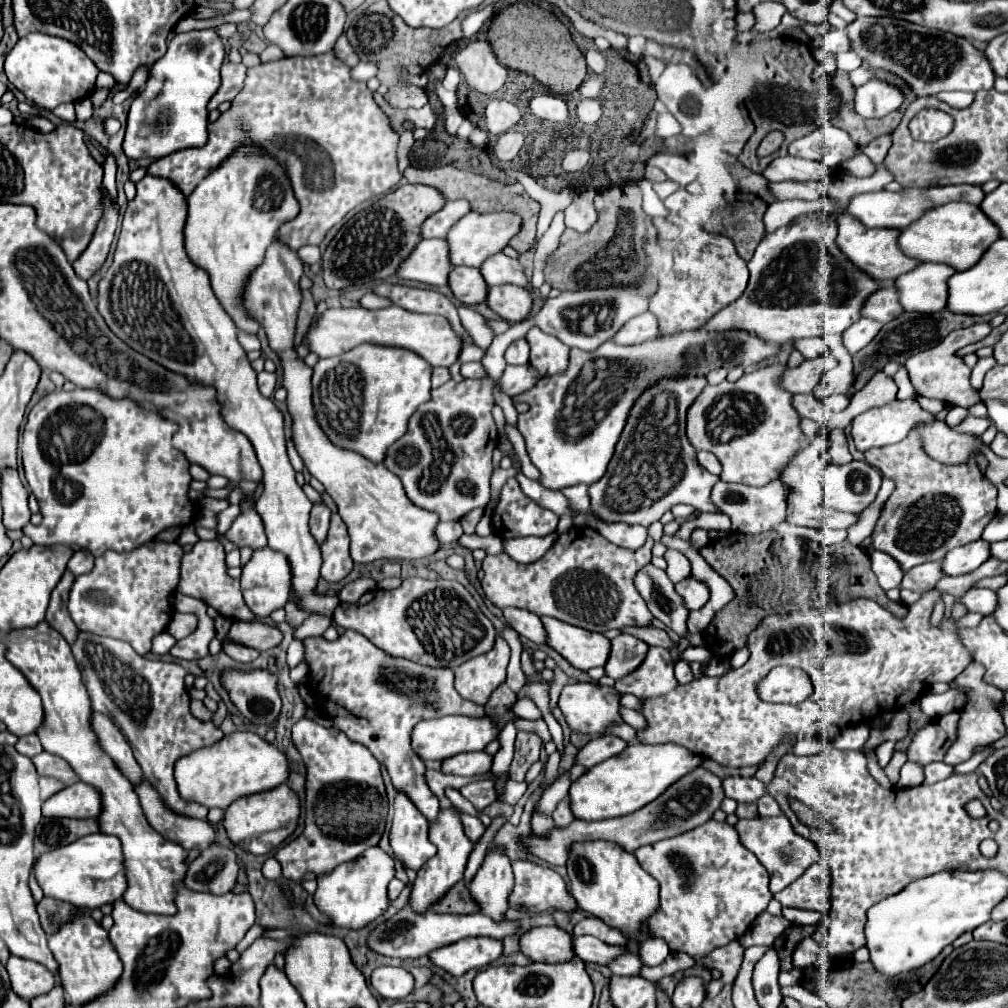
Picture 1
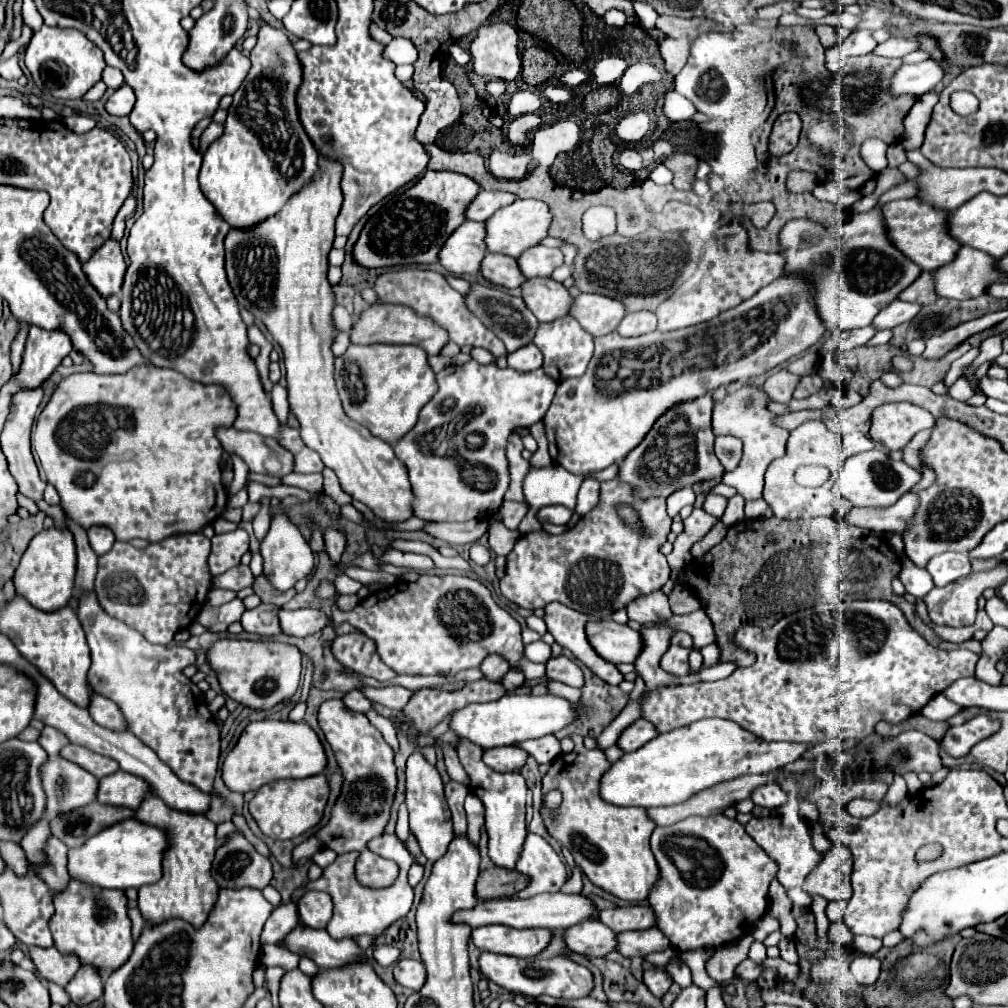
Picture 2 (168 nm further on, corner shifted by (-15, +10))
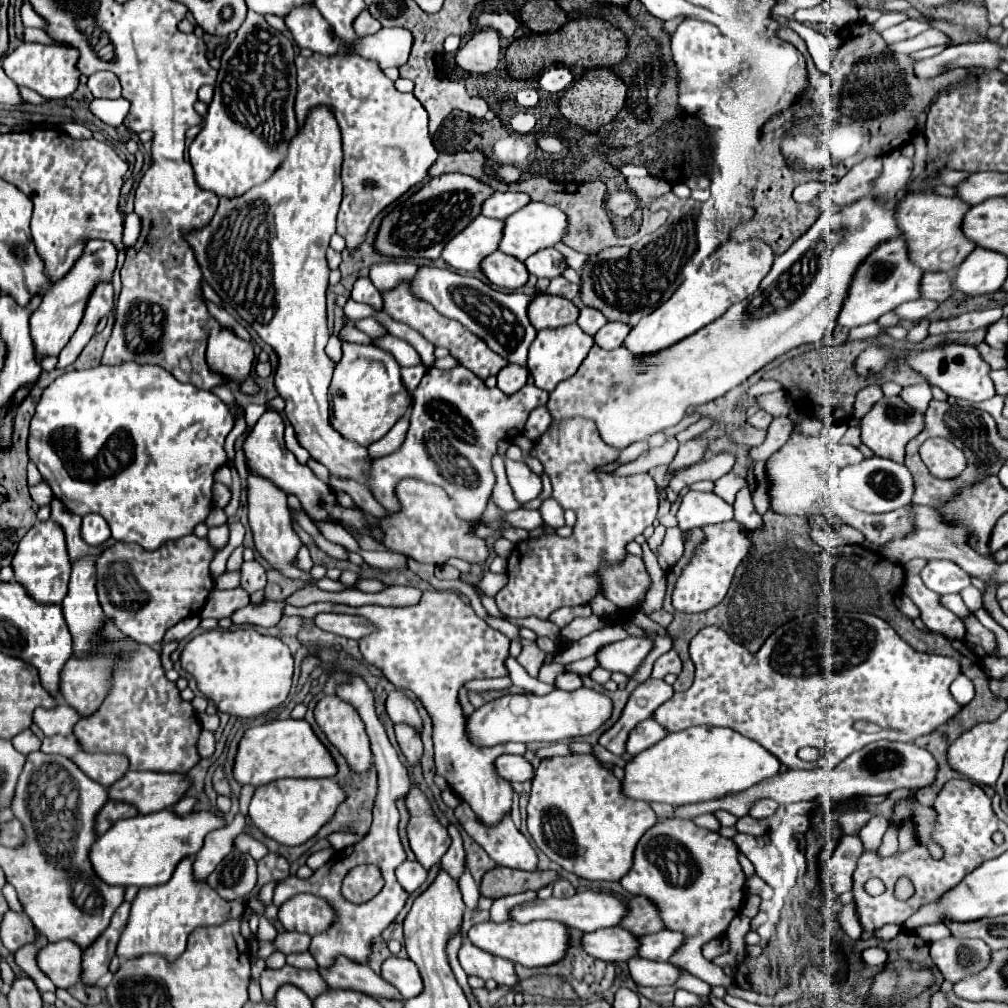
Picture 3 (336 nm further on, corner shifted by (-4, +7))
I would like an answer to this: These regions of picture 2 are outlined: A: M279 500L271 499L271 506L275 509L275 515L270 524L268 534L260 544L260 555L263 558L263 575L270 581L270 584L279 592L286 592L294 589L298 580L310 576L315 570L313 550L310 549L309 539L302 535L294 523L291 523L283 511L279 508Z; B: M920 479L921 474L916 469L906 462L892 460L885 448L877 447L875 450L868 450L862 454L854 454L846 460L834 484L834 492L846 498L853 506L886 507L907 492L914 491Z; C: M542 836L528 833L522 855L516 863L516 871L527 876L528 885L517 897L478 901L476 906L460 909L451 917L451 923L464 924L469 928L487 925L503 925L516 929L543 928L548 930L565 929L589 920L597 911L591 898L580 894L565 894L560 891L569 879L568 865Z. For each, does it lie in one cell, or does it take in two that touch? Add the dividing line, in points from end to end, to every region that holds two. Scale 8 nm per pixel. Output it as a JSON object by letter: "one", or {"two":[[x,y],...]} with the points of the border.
{"A":"one","B":"one","C":{"two":[[559,891],[540,893],[527,898],[516,897]]}}

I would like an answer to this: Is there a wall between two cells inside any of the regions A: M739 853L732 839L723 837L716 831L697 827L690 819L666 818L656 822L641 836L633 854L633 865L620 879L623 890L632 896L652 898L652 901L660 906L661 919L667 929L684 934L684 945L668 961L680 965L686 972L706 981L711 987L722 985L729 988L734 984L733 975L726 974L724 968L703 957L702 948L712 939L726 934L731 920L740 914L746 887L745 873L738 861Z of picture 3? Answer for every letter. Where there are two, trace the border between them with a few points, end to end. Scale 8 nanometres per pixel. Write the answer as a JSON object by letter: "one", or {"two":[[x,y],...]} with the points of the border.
{"A":"one"}

